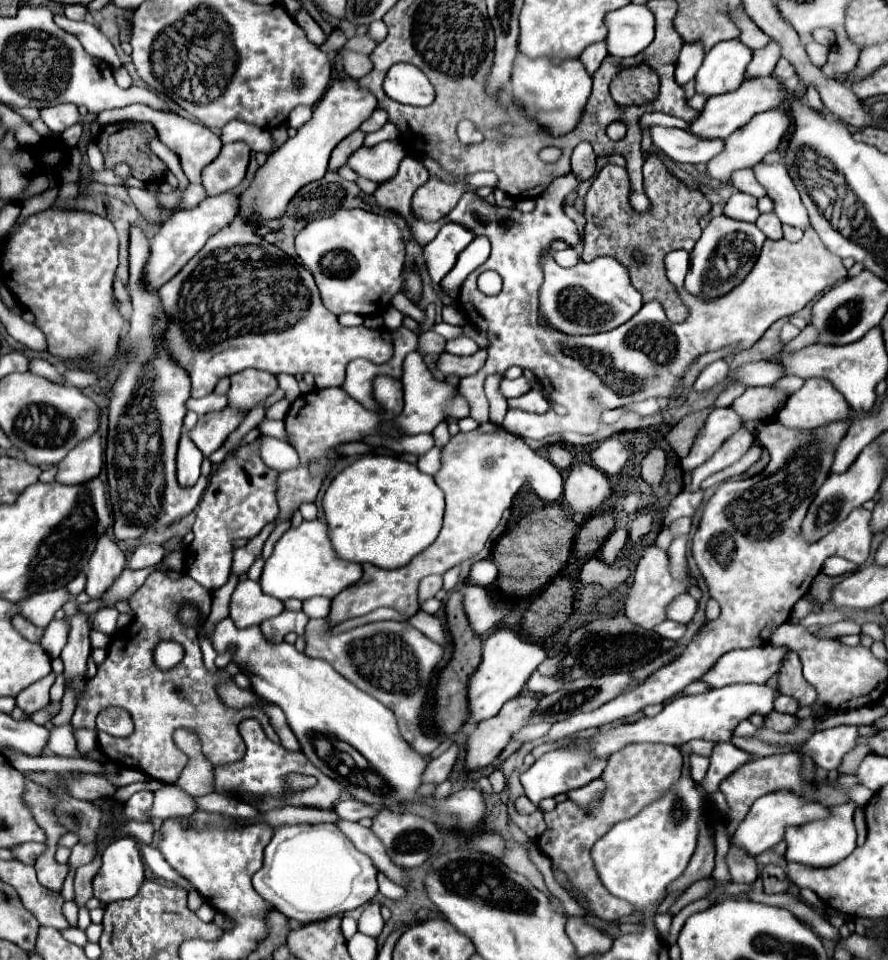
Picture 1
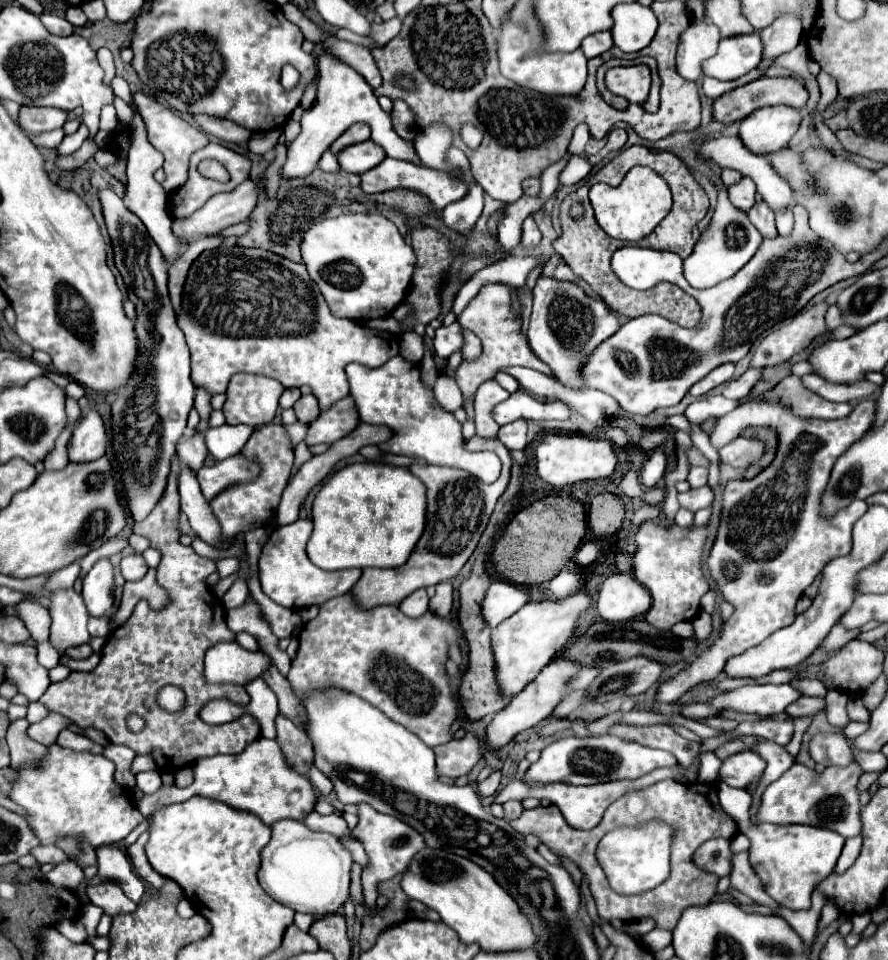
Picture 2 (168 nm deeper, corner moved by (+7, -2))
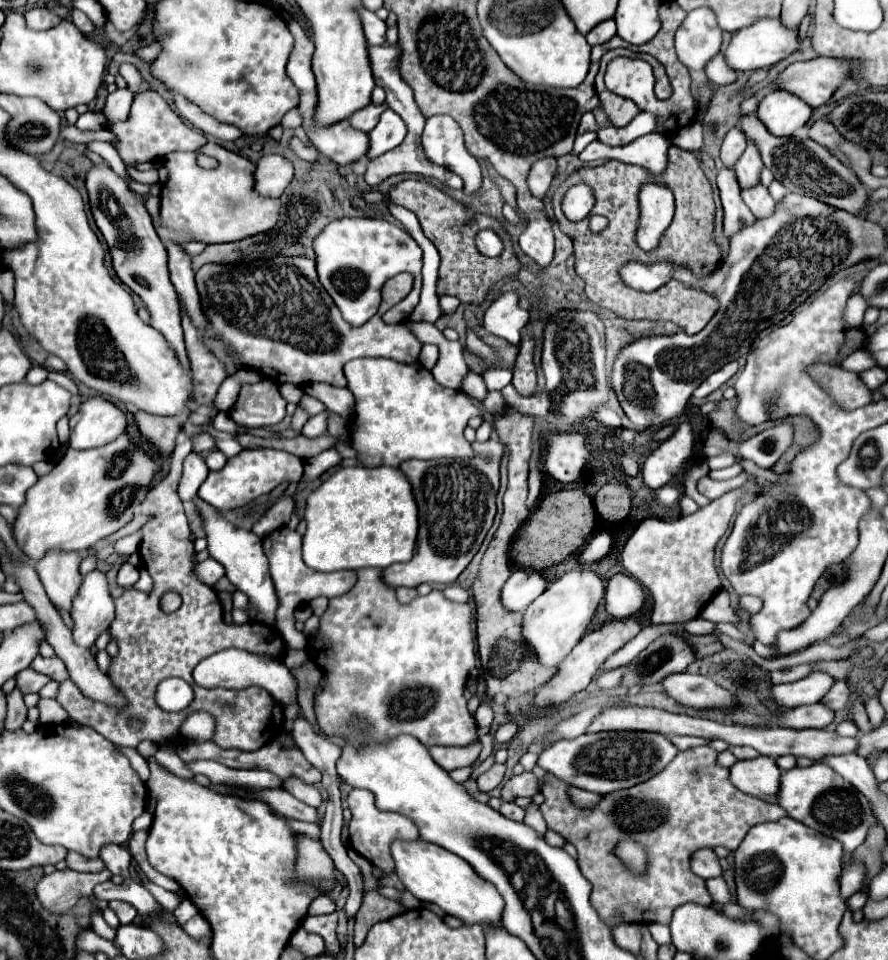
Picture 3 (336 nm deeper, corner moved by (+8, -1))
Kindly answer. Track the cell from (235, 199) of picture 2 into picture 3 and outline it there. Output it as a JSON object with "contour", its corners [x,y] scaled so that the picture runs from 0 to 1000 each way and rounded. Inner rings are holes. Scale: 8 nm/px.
{"contour":[[[314,160],[296,163],[287,177],[287,200],[301,206],[314,206],[330,185],[330,173]]]}

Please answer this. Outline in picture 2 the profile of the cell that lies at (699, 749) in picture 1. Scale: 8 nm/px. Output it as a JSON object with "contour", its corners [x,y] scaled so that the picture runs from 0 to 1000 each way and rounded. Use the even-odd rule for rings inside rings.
{"contour":[[[829,770],[829,772],[824,772],[824,774],[813,776],[813,778],[806,782],[806,786],[809,786],[811,791],[818,791],[818,789],[822,789],[822,786],[827,786],[827,784],[833,784],[833,782],[840,782],[840,780],[842,780],[842,778],[838,776],[838,772]]]}

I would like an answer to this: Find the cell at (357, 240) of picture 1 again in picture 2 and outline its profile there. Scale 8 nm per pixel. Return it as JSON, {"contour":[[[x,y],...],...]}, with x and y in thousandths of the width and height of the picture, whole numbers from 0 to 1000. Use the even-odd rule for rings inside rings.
{"contour":[[[401,222],[367,228],[349,236],[340,251],[340,270],[342,276],[347,278],[351,293],[360,299],[363,307],[367,309],[374,328],[401,334],[437,330],[455,314],[468,276],[464,255],[459,255],[455,247],[450,247],[450,241],[441,230],[437,230],[430,224],[401,224]]]}

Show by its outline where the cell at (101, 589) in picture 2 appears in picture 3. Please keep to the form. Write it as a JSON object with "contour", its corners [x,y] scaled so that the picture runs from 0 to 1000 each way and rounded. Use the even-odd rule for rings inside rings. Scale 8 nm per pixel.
{"contour":[[[105,594],[93,602],[84,631],[80,633],[82,665],[89,673],[102,675],[114,658],[118,658],[130,642],[130,629],[123,617],[120,600]]]}

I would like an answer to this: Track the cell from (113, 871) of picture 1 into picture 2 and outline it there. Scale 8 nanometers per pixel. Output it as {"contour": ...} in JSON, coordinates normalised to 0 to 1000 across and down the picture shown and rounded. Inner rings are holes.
{"contour":[[[117,880],[108,884],[108,893],[110,893],[110,914],[115,918],[131,918],[140,926],[142,934],[158,941],[162,932],[162,922],[149,907],[146,895],[137,889],[137,884],[131,880]]]}

